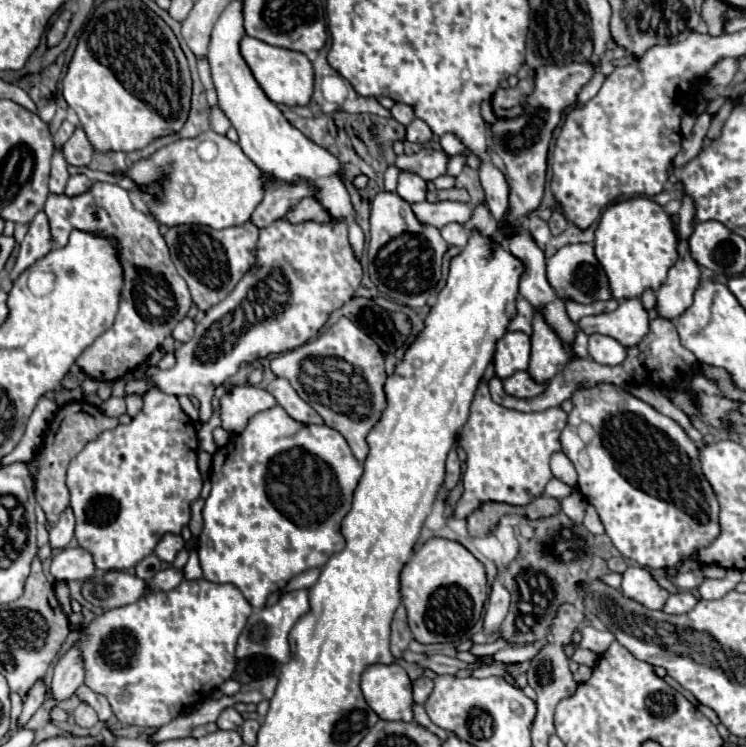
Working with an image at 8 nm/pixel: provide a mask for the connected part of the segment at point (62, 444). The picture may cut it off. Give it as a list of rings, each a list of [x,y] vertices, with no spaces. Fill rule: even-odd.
[[[78,401],[78,403],[68,403],[64,405],[52,423],[52,429],[46,433],[44,439],[44,449],[40,451],[40,455],[36,457],[34,465],[38,465],[38,473],[36,473],[36,501],[42,505],[46,519],[50,521],[50,525],[54,525],[60,515],[70,507],[70,499],[68,499],[68,487],[66,487],[66,469],[72,457],[76,457],[84,445],[92,439],[96,439],[102,431],[106,429],[114,429],[118,425],[116,417],[108,417],[104,415],[96,405],[86,403],[86,401]]]

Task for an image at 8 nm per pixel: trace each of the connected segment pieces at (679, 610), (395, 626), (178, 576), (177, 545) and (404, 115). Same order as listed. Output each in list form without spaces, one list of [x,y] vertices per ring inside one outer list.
[[[678,593],[678,595],[670,595],[666,605],[664,605],[664,613],[672,613],[672,615],[682,615],[688,613],[694,605],[696,605],[696,597],[692,593]]]
[[[400,605],[394,613],[392,619],[392,637],[390,637],[390,649],[392,655],[398,659],[402,655],[402,651],[408,649],[408,643],[412,641],[412,633],[408,629],[408,621],[406,621],[406,609],[404,605]]]
[[[166,567],[166,569],[158,571],[158,575],[154,575],[154,579],[148,583],[148,593],[172,591],[174,587],[178,587],[182,583],[182,579],[184,579],[182,571],[174,569],[174,567]]]
[[[164,535],[154,553],[158,555],[160,561],[172,563],[182,549],[184,549],[184,539],[180,535]]]
[[[396,103],[396,105],[390,109],[390,113],[392,113],[392,117],[394,117],[398,123],[402,123],[402,125],[408,125],[408,123],[414,119],[412,109],[406,107],[404,103]]]

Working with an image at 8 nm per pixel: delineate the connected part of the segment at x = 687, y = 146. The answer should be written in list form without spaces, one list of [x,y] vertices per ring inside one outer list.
[[[706,113],[698,115],[692,133],[690,133],[688,137],[682,139],[682,149],[680,149],[680,153],[678,153],[678,155],[674,157],[674,161],[672,161],[674,171],[682,169],[688,161],[692,161],[692,159],[700,153],[700,149],[702,149],[702,141],[704,141],[706,131],[708,131],[708,125],[710,125],[710,119],[712,119],[712,117],[706,115]]]

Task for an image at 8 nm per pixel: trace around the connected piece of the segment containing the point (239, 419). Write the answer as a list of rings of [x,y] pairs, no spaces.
[[[242,385],[232,389],[220,399],[222,407],[222,427],[228,433],[242,433],[248,425],[248,421],[266,409],[276,407],[276,399],[262,387]]]

